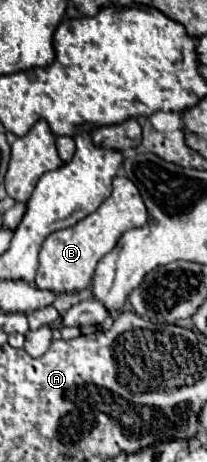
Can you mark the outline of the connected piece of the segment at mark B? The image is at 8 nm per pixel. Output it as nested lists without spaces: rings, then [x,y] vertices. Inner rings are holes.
[[[123,173],[117,175],[113,179],[113,193],[101,203],[101,207],[95,213],[87,215],[83,221],[79,221],[73,227],[51,233],[45,239],[43,249],[39,253],[39,269],[37,269],[37,279],[35,279],[37,287],[49,289],[55,293],[81,291],[89,287],[99,259],[115,247],[117,239],[125,231],[133,227],[143,227],[145,223],[147,223],[147,209],[145,209],[139,189]]]

